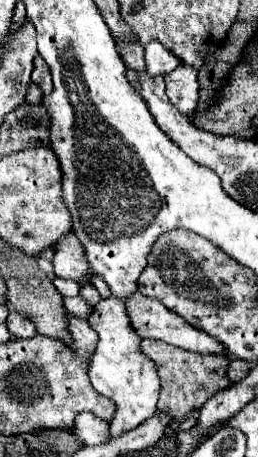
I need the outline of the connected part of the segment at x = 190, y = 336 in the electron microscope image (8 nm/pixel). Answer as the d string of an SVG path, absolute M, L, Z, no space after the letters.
M136 291L129 297L126 307L128 307L128 315L132 319L132 325L134 325L136 333L144 339L160 339L160 341L166 341L168 345L176 345L180 349L188 349L188 351L194 351L194 353L226 353L214 337L210 337L204 331L194 329L180 315L166 309L158 299L152 299L152 297L144 296Z

